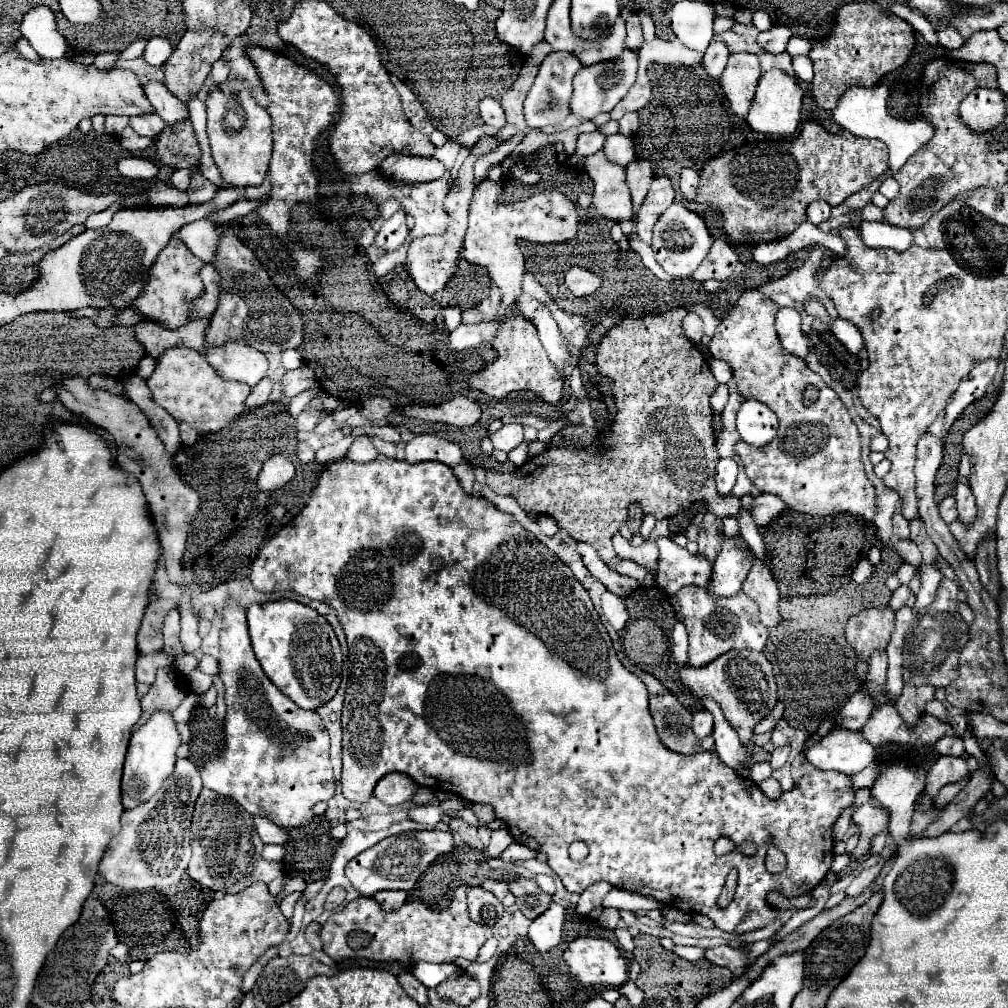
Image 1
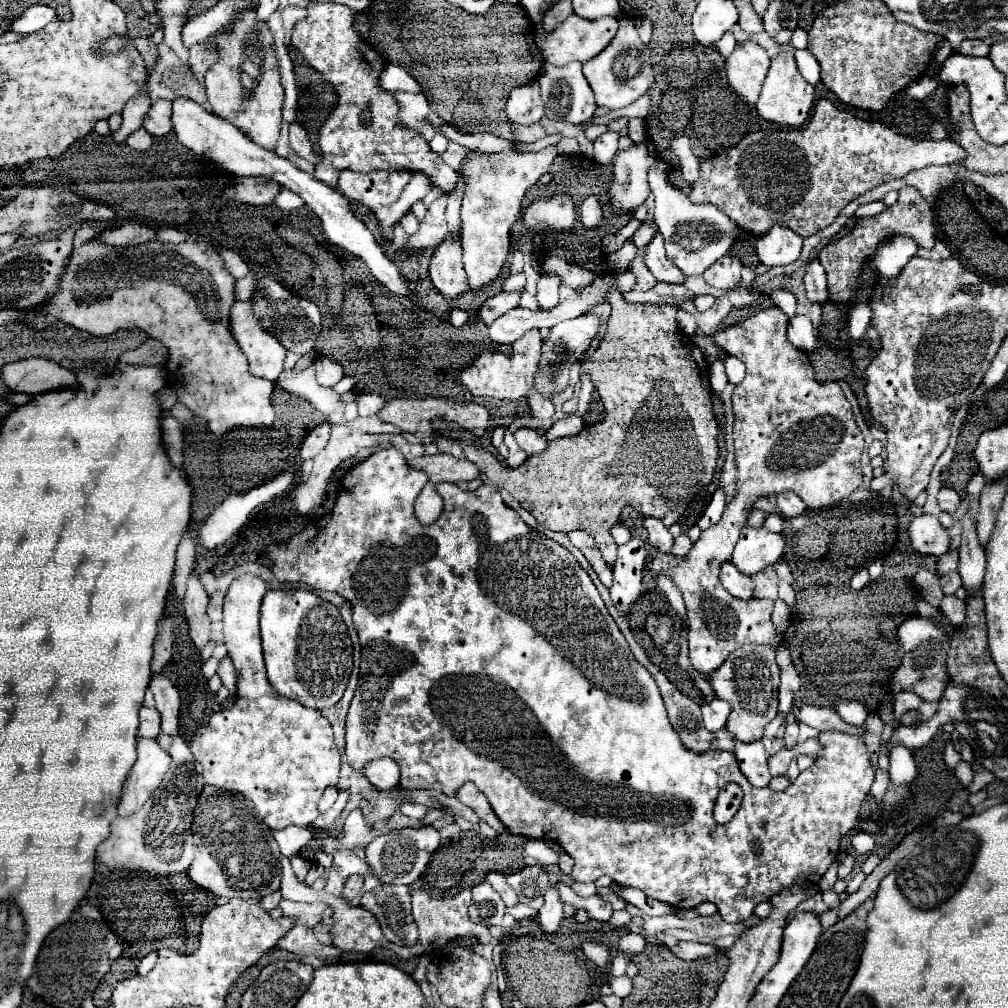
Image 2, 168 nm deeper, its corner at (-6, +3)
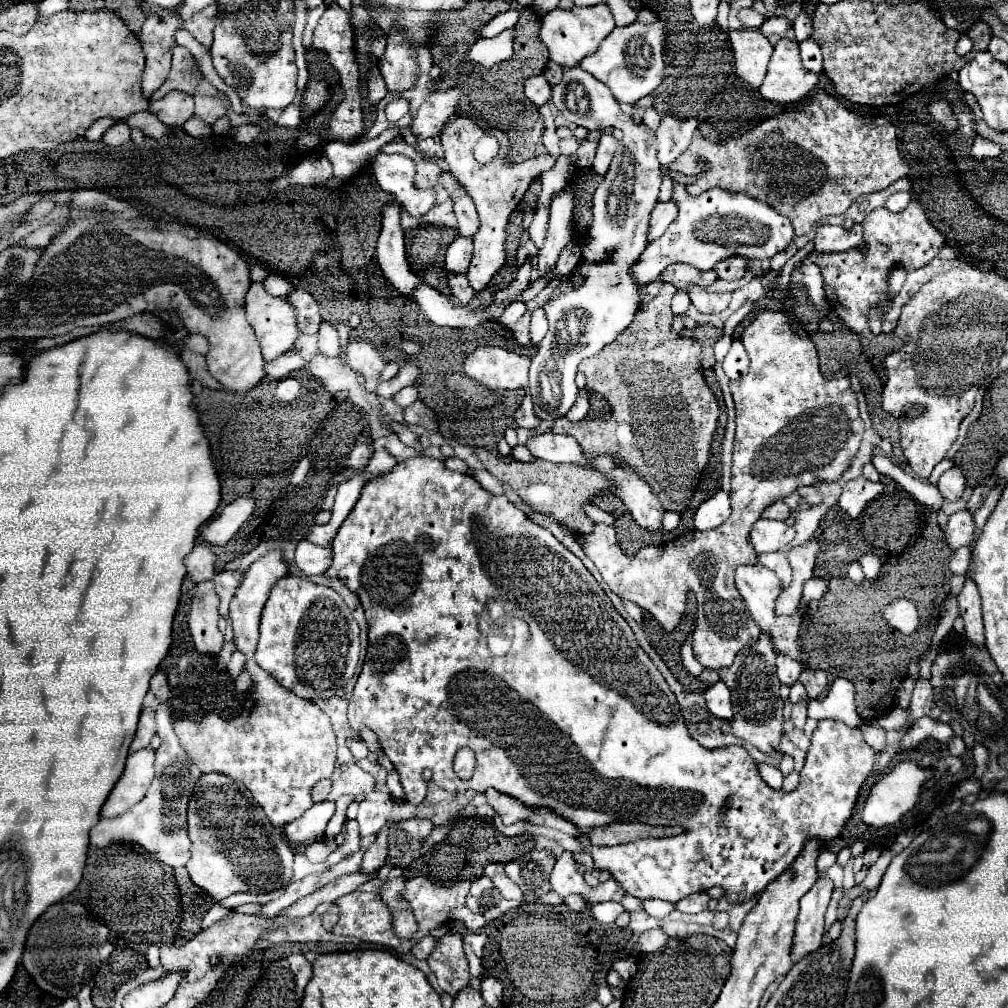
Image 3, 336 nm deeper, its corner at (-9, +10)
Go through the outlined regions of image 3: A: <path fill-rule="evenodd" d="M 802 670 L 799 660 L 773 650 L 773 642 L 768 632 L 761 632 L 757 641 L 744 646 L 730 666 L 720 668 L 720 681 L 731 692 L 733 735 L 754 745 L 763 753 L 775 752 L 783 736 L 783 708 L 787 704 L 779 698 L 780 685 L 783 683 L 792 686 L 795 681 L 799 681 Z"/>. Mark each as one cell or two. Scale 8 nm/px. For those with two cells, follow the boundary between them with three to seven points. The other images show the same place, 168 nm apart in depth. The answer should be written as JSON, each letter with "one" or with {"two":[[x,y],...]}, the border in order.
{"A":{"two":[[775,652],[774,667],[776,669],[776,676],[781,682]]}}

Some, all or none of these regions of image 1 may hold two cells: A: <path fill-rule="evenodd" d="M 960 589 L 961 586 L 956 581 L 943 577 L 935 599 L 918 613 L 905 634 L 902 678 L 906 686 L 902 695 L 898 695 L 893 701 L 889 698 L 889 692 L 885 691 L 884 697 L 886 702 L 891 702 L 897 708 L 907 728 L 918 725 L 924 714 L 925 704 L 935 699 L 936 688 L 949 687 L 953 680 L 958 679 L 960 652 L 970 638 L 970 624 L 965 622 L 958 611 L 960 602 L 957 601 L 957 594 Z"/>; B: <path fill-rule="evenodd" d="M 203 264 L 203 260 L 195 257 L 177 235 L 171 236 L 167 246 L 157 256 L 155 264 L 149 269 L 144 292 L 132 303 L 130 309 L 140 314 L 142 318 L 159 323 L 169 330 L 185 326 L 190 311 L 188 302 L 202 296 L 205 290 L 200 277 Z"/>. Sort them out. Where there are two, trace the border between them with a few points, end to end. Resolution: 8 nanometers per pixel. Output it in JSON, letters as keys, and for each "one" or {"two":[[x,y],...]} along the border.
{"A":{"two":[[906,686],[927,683],[935,688]]},"B":"one"}

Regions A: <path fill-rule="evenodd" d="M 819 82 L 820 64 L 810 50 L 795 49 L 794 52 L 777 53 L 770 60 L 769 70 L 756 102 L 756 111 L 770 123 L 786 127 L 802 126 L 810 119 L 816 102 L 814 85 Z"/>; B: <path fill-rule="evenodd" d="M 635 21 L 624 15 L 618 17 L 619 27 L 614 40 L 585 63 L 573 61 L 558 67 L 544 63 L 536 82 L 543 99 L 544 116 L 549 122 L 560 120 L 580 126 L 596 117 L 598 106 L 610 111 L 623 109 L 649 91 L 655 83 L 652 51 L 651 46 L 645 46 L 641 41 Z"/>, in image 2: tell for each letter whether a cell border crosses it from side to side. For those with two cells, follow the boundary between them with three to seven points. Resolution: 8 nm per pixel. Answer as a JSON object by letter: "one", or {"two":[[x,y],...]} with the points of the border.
{"A":{"two":[[794,52],[793,56],[799,73],[813,85]]},"B":{"two":[[582,63],[582,74],[587,80],[593,92],[594,100],[598,105]]}}

